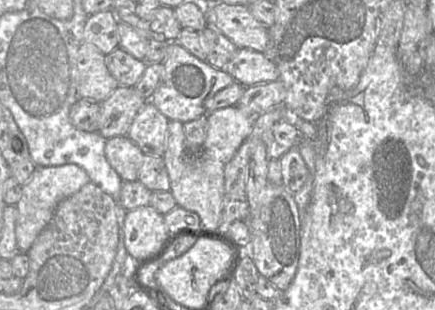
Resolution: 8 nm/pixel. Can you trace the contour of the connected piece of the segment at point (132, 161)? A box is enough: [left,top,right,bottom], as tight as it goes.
[104,136,144,182]

